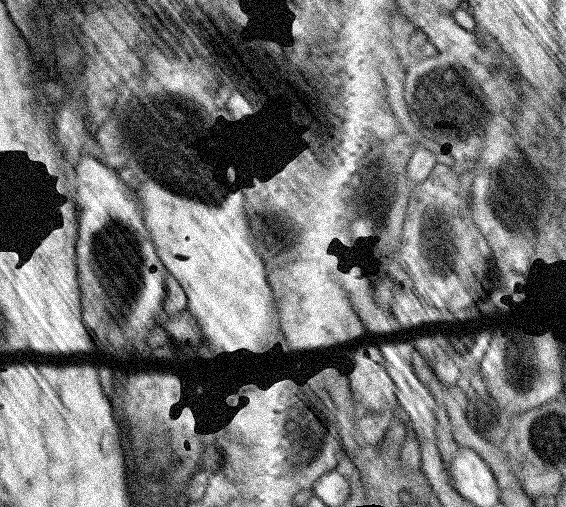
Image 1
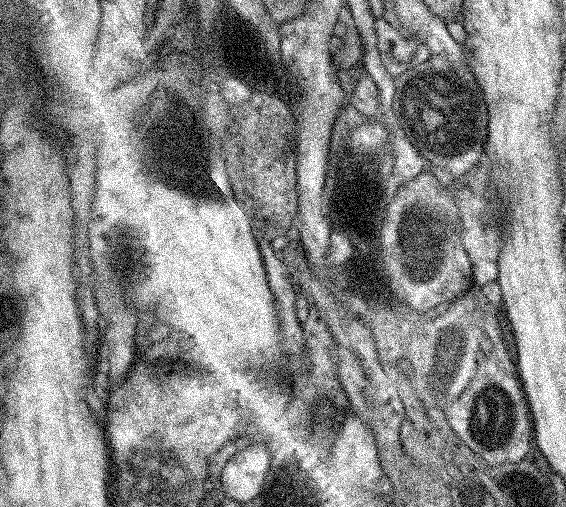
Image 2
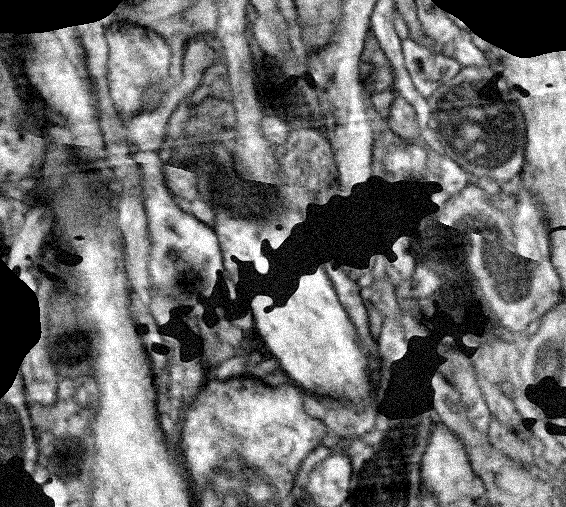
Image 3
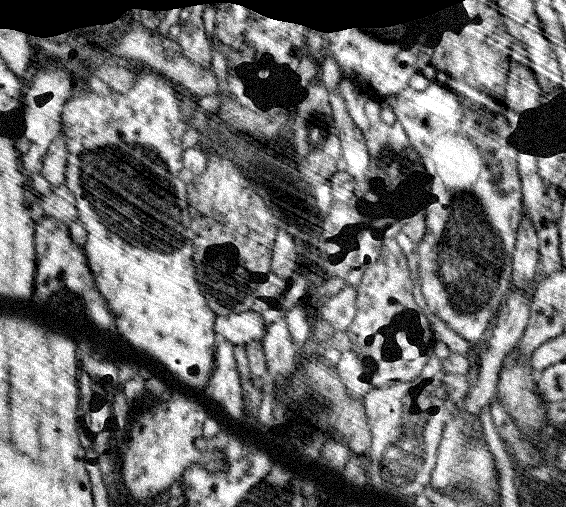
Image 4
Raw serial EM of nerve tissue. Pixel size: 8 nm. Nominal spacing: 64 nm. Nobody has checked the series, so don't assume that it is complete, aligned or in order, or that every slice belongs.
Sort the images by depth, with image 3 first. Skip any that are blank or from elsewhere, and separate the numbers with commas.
3, 2, 1, 4

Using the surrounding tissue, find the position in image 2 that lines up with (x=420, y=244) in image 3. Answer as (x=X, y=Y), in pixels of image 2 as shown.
(x=338, y=213)

